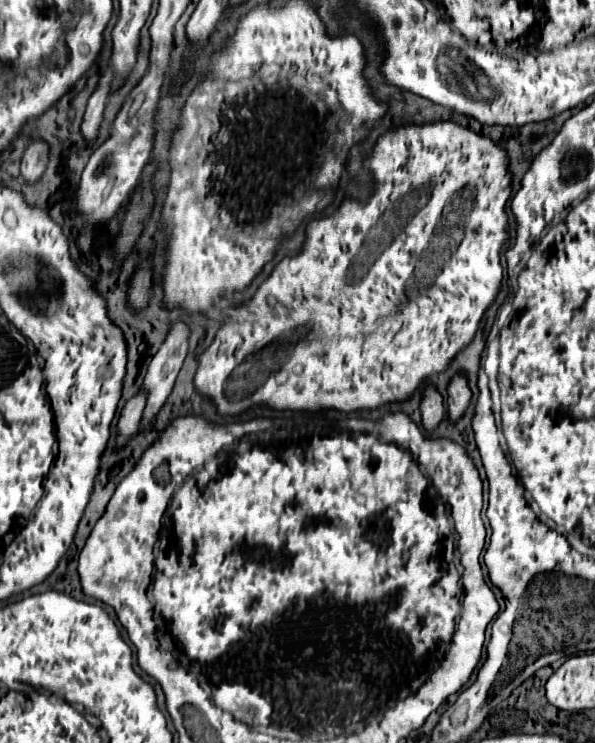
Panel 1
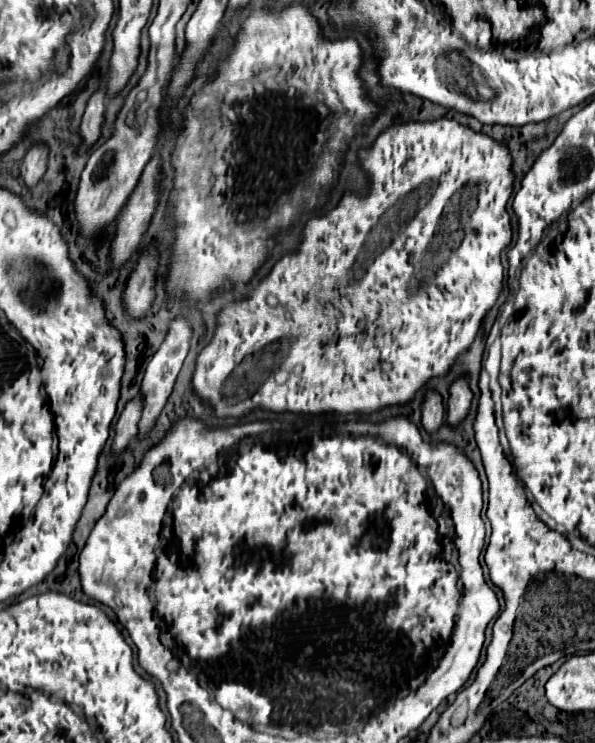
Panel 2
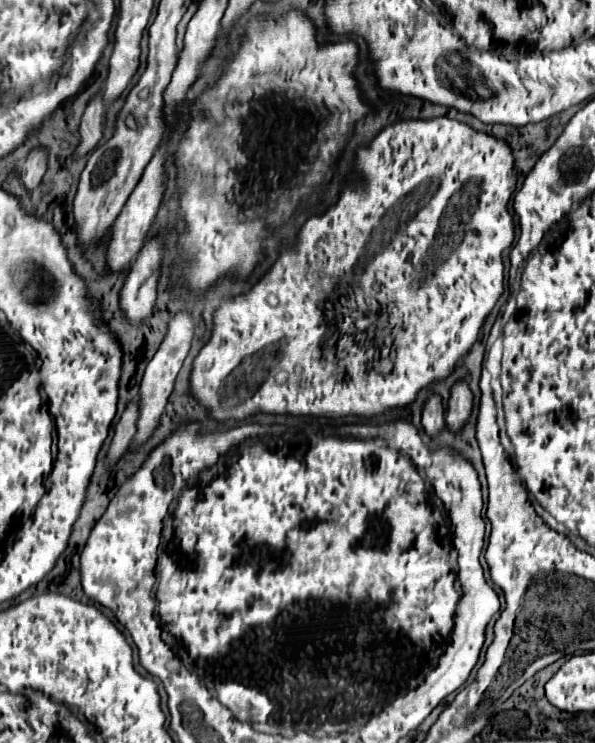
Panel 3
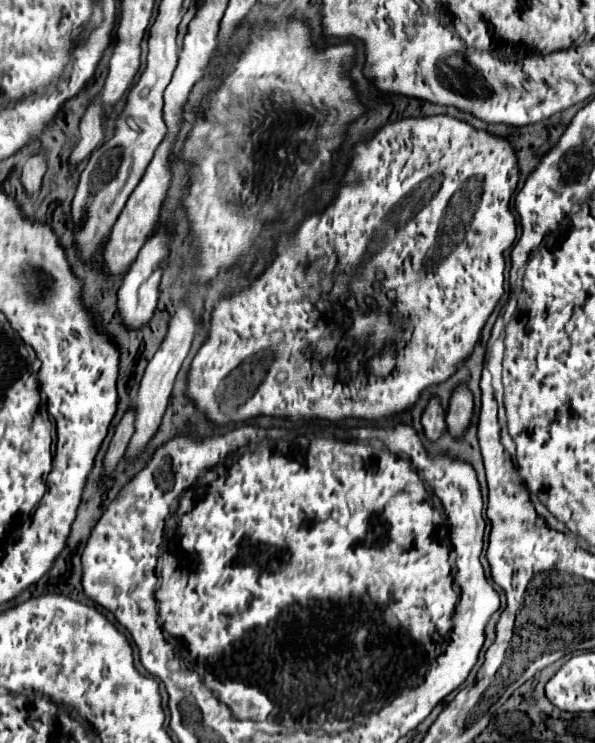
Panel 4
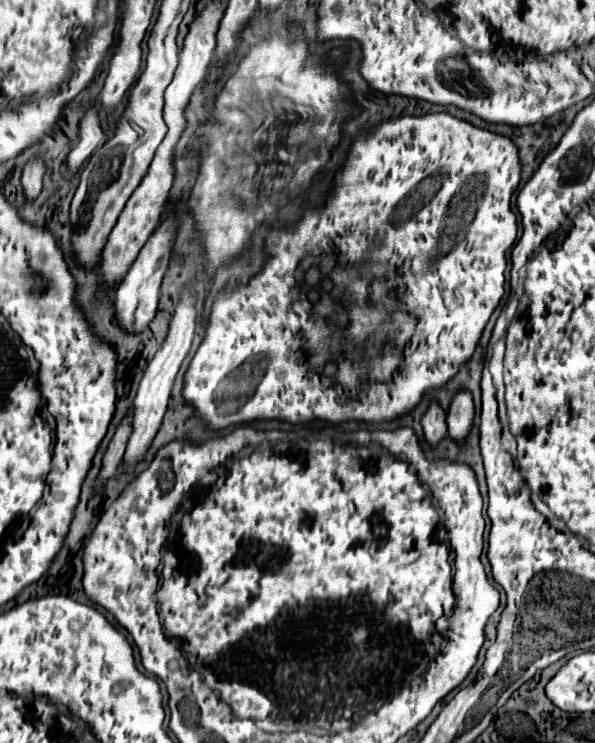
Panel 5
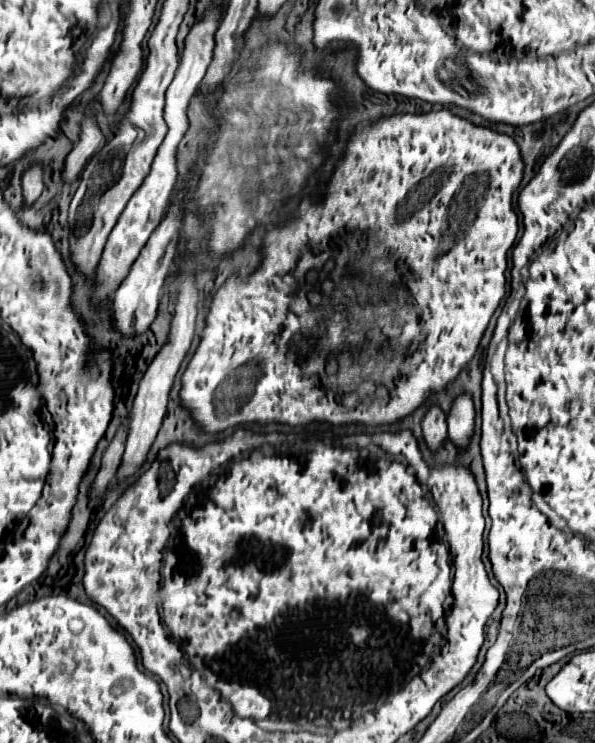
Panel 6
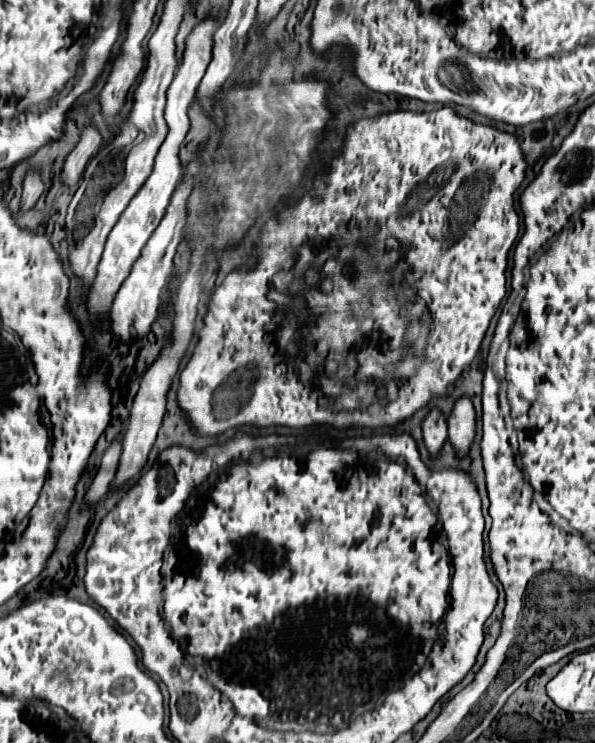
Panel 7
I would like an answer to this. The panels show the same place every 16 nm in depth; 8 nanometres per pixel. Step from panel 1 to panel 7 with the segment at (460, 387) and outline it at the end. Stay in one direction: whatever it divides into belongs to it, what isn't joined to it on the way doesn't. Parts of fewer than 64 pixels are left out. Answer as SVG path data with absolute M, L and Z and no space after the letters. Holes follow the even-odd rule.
M460 396L448 416L448 440L454 444L456 454L464 456L472 444L476 432L476 414L472 400L468 396Z

